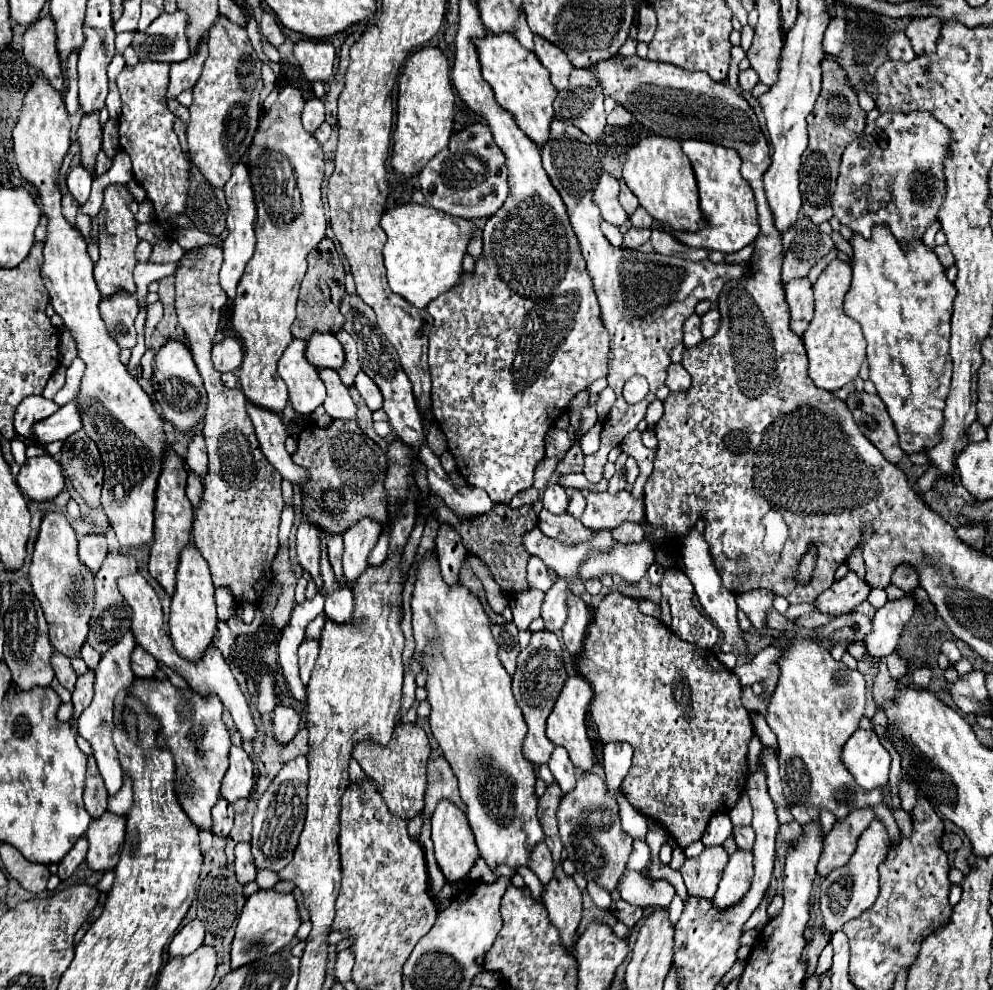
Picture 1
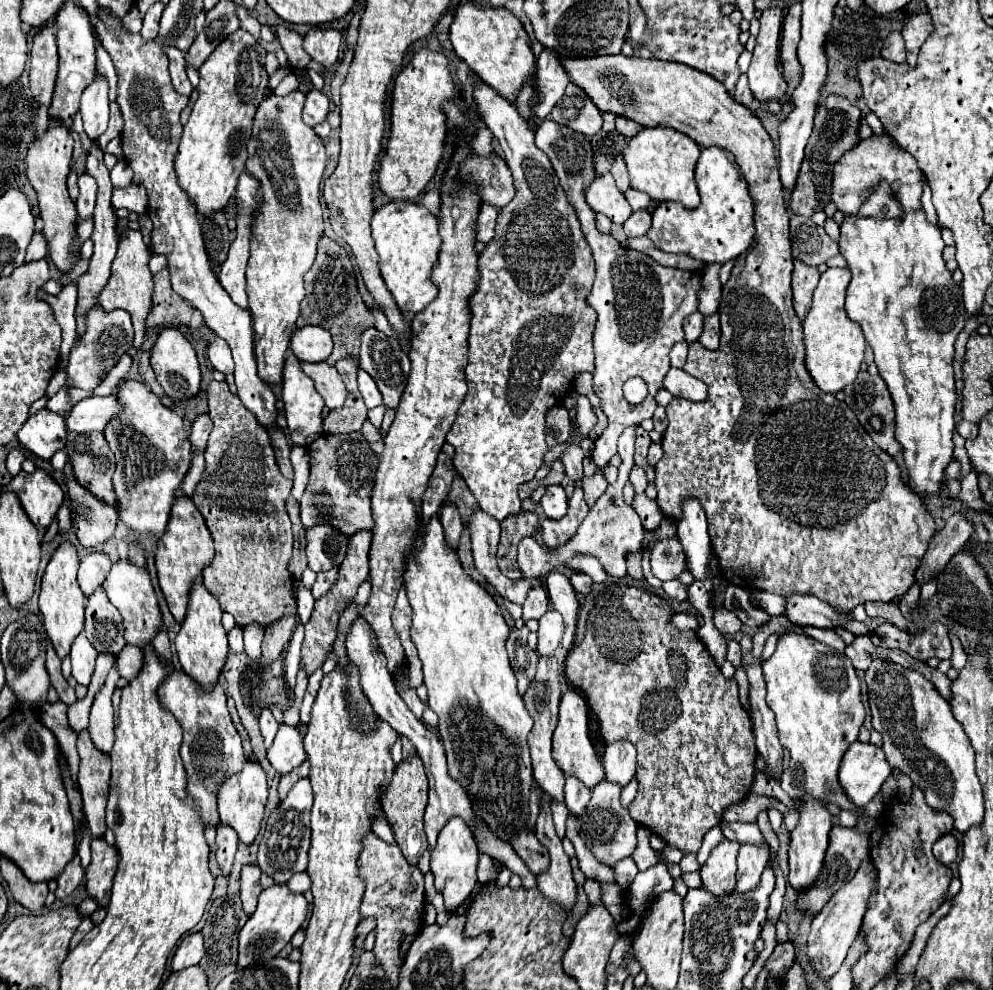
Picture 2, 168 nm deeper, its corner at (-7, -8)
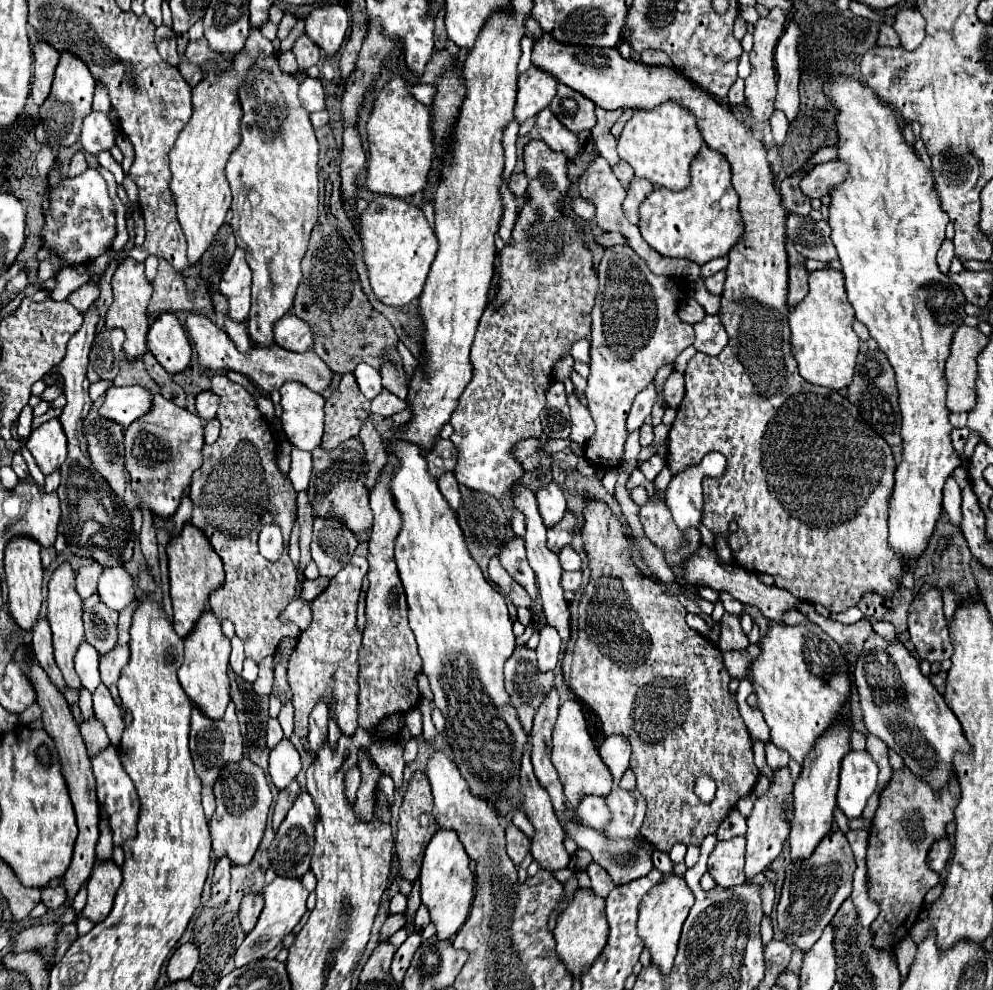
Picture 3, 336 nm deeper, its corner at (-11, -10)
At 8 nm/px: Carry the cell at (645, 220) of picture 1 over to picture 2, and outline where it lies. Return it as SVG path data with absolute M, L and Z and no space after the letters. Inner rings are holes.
M634 189L626 193L626 199L628 199L628 203L630 203L630 207L632 207L634 211L640 211L640 209L654 211L654 205L656 205L650 197L646 197L646 195L642 195L640 191L634 191Z

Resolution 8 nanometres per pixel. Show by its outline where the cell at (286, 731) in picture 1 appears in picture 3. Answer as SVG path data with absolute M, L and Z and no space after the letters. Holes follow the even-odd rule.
M282 739L270 751L270 765L268 765L270 781L278 791L282 791L296 779L298 773L300 773L300 755L288 739Z

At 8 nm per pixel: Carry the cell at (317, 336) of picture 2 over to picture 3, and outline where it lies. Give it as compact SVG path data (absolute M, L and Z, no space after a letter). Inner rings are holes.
M286 313L284 317L280 317L274 323L274 343L290 349L290 351L306 351L312 347L312 333L310 333L310 325L306 325L300 317Z

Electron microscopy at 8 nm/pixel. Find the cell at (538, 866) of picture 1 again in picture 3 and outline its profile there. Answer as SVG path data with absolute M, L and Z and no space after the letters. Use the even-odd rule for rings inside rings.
M508 825L506 827L506 849L508 849L508 855L510 859L520 865L522 859L526 857L526 853L530 851L530 839L514 825Z

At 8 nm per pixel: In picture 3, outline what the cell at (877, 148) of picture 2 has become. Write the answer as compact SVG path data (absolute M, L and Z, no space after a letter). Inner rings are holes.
M828 161L828 163L818 163L814 165L800 181L800 189L806 197L814 199L814 197L826 197L828 191L838 185L838 181L842 181L842 177L846 177L844 173L844 165L842 161Z

